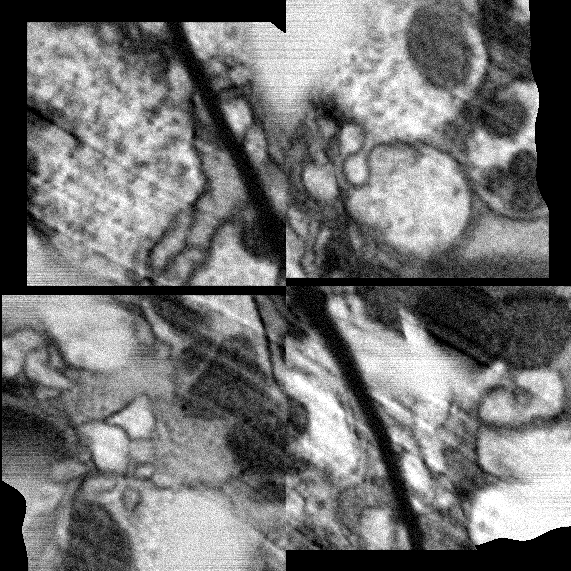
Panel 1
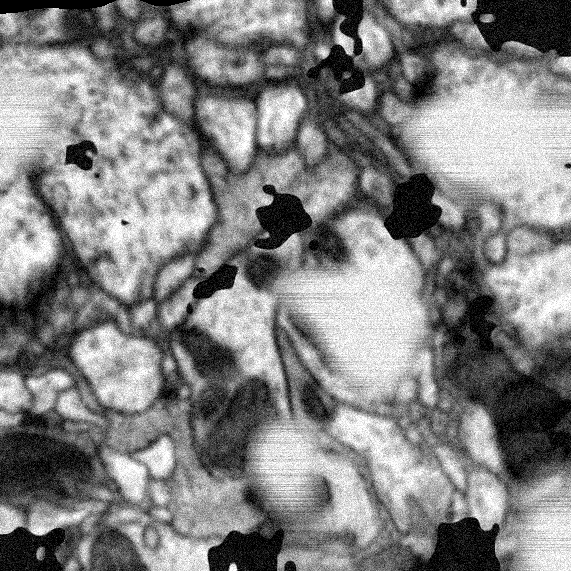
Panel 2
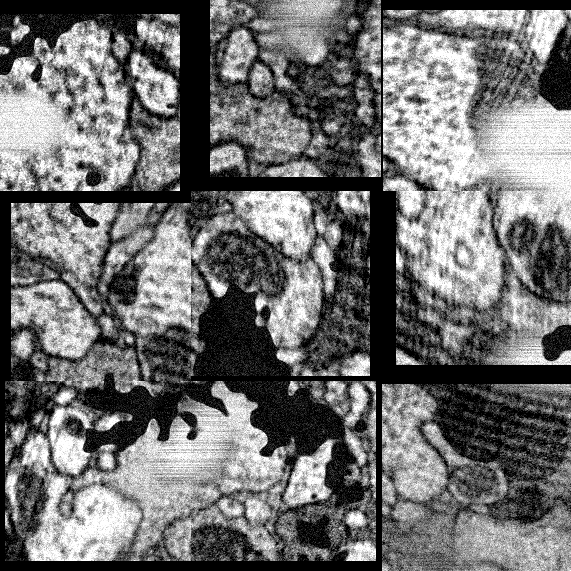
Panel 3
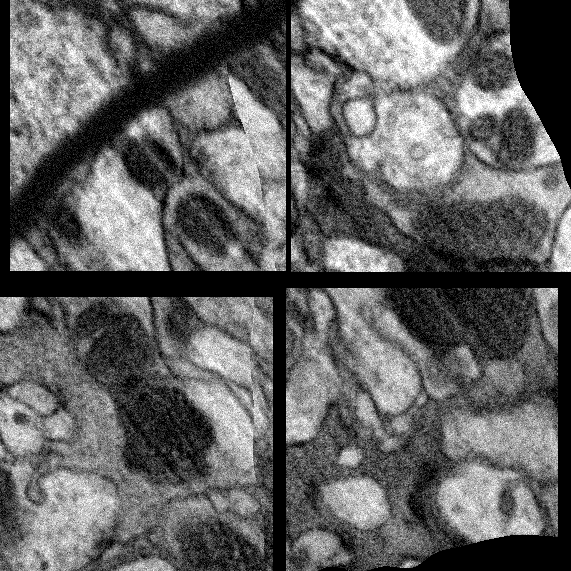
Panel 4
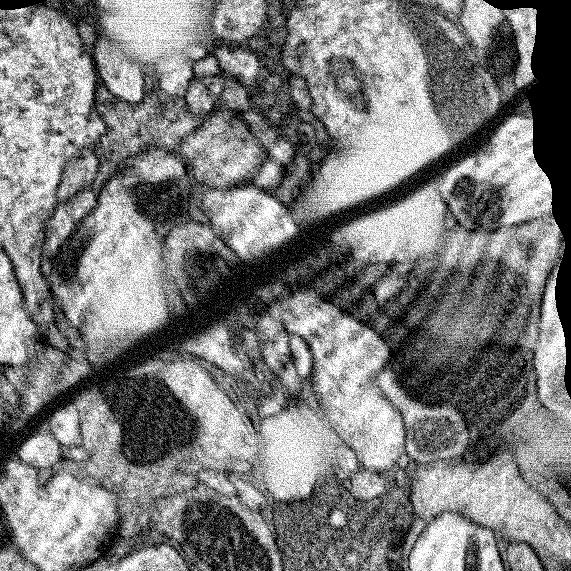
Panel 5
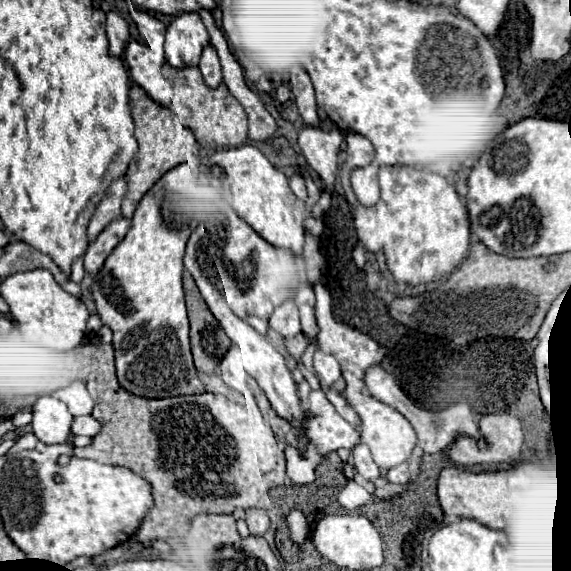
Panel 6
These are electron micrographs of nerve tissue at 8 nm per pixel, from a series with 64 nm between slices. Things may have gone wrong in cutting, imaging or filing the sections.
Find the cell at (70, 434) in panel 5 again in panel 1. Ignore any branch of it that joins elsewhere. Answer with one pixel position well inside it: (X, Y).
(142, 452)

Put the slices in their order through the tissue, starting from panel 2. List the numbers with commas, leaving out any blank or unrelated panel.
2, 1, 6, 4, 3, 5

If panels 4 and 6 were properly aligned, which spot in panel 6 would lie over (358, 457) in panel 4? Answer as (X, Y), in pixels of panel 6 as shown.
(355, 498)

